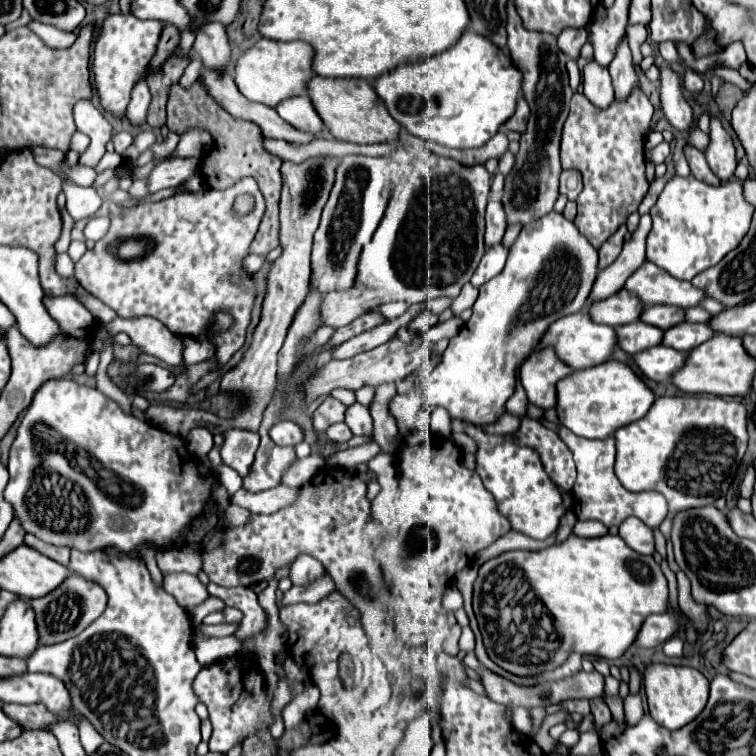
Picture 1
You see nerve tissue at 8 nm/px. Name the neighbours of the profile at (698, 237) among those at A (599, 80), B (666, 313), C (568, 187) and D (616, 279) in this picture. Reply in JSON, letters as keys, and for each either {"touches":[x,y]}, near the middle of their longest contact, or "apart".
{"A":"apart","B":"apart","C":"apart","D":{"touches":[647,236]}}

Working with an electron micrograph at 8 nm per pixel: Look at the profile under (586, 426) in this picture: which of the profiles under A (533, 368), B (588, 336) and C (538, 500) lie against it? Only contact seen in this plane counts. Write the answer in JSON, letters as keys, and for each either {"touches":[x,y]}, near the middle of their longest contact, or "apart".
{"A":{"touches":[558,383]},"B":{"touches":[593,366]},"C":"apart"}

